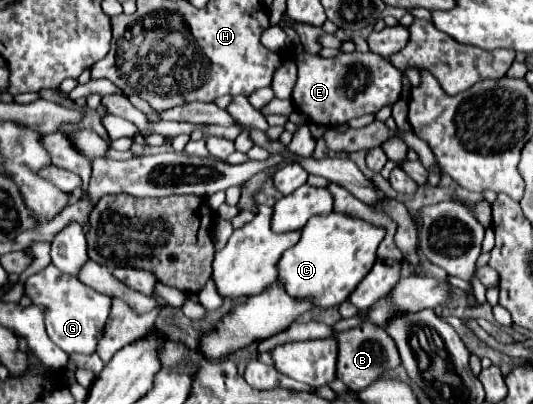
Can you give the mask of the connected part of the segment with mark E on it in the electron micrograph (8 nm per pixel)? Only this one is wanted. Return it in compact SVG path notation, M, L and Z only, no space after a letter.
M372 52L340 54L334 58L322 58L314 54L298 54L298 82L292 92L296 110L306 112L310 122L324 124L328 128L358 118L368 112L378 112L386 104L394 104L402 90L402 72L392 68L390 60Z

